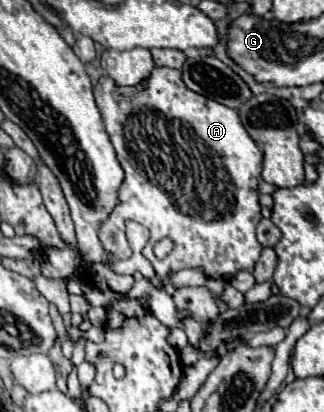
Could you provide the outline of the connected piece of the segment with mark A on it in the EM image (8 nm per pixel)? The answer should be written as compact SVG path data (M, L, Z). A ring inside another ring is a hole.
M153 68L149 78L139 86L119 86L111 76L101 76L95 86L95 100L125 170L125 182L119 188L121 204L115 206L109 220L103 222L99 230L105 252L117 260L131 258L125 222L135 220L151 232L143 256L153 264L157 278L181 268L201 268L207 276L225 280L231 280L239 270L251 272L261 254L261 244L255 238L255 228L261 220L257 202L261 150L243 128L237 110L189 90L181 80L181 72L175 68ZM165 236L171 238L175 246L165 260L159 260L153 254L153 246Z

